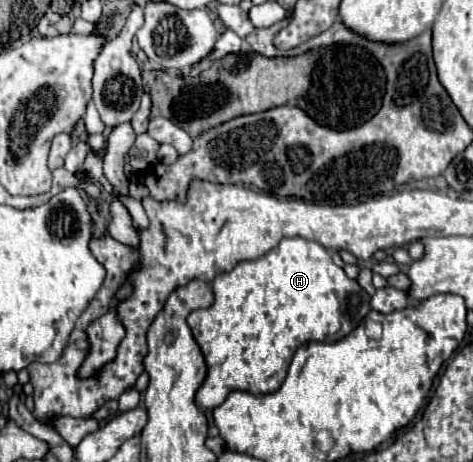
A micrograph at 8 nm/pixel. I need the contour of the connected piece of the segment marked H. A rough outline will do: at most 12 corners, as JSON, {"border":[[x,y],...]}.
{"border":[[303,237],[211,283],[187,323],[201,409],[281,387],[369,295]]}

